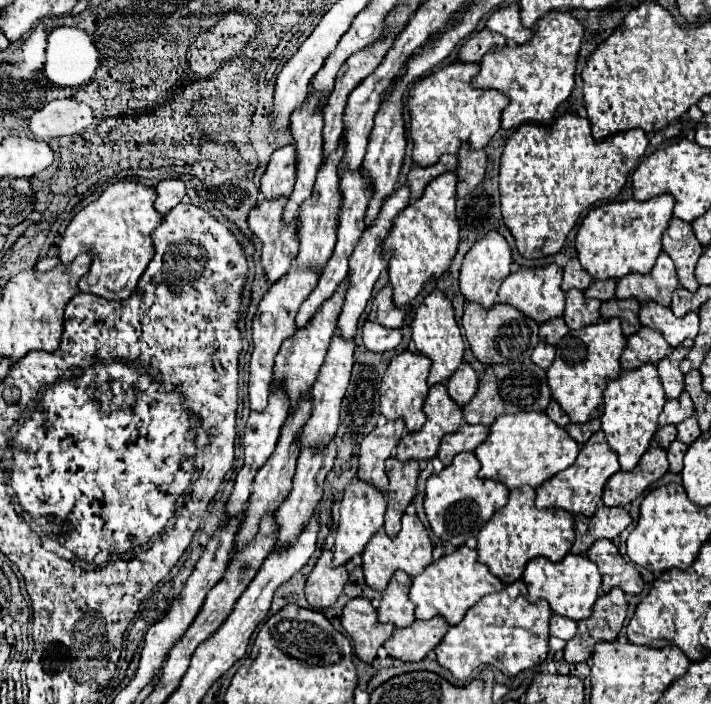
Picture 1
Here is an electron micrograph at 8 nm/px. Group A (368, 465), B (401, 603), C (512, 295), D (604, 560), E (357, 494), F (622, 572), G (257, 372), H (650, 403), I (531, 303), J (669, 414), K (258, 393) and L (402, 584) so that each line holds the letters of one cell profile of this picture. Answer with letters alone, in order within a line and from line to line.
A
B L
C I
D F
E
G K
H
J

